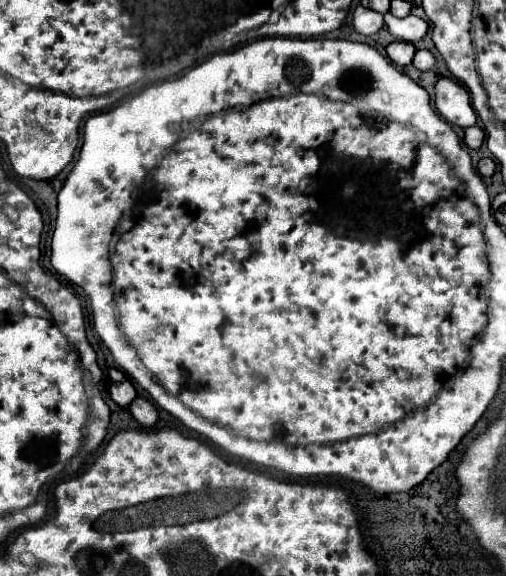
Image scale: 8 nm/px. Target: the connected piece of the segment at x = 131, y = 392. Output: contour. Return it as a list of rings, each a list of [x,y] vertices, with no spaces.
[[[111,369],[109,371],[109,379],[111,379],[111,385],[109,385],[111,399],[119,407],[127,409],[131,405],[131,401],[135,401],[135,397],[137,397],[137,391],[135,391],[133,383],[129,379],[125,379],[125,375],[119,369]]]

